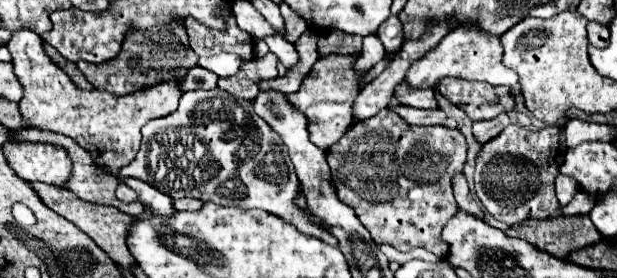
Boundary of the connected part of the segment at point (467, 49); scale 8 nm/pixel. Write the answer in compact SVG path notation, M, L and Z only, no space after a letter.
M458 27L456 31L450 31L428 55L412 63L412 67L406 73L406 83L412 89L430 89L444 77L460 77L466 81L486 81L494 85L516 85L518 75L502 65L502 47L500 39L488 39L488 35L482 35L476 31L476 27Z

